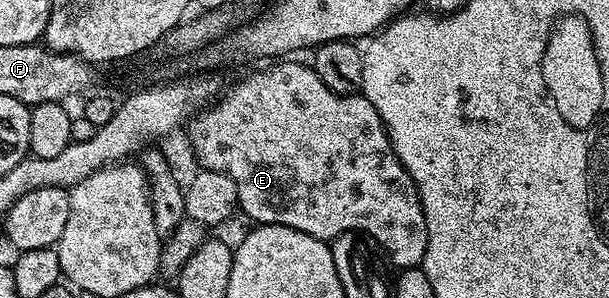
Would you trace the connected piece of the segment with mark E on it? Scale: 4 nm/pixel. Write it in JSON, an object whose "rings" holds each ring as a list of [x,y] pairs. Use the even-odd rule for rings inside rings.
{"rings":[[[284,59],[279,63],[269,65],[272,65],[269,69],[264,69],[261,73],[252,73],[245,81],[238,82],[229,93],[227,90],[223,96],[201,109],[188,122],[186,134],[188,133],[188,141],[192,144],[192,153],[196,156],[197,166],[200,169],[228,173],[230,179],[234,179],[238,191],[239,212],[248,215],[256,225],[294,227],[306,235],[317,237],[318,240],[326,242],[331,242],[332,238],[338,236],[339,233],[357,232],[361,235],[367,235],[377,246],[380,244],[392,256],[397,270],[417,268],[426,255],[426,239],[428,238],[426,219],[420,206],[420,197],[416,194],[416,188],[408,172],[402,167],[398,155],[392,149],[382,119],[378,115],[378,111],[374,111],[374,103],[370,103],[370,99],[366,99],[363,95],[343,97],[330,91],[330,87],[326,87],[326,83],[322,83],[322,79],[318,79],[311,64],[299,65],[296,59]]]}

